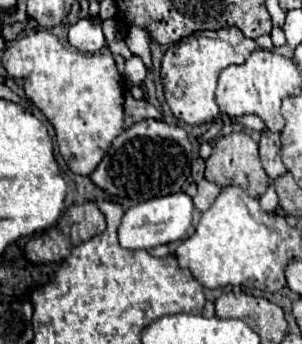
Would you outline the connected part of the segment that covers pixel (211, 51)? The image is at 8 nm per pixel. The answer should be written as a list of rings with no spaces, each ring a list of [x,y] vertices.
[[[223,28],[217,32],[203,30],[179,42],[173,44],[173,60],[163,70],[163,88],[165,88],[167,104],[179,120],[191,126],[209,124],[219,114],[219,106],[215,102],[215,86],[217,86],[219,72],[229,65],[243,64],[249,58],[249,54],[257,50],[257,44],[255,40],[245,38],[235,28]]]

